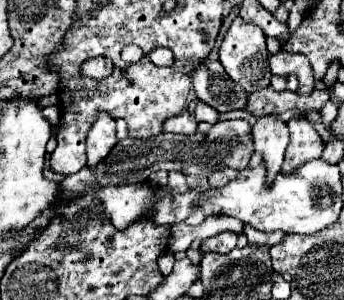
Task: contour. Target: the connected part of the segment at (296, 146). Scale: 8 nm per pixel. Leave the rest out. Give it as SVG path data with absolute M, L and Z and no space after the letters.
M295 114L287 122L287 126L289 126L289 132L291 132L291 142L287 146L285 162L283 162L283 168L281 168L283 174L295 172L301 166L301 162L321 158L323 148L325 148L325 142L317 134L317 130L305 120L305 116Z

